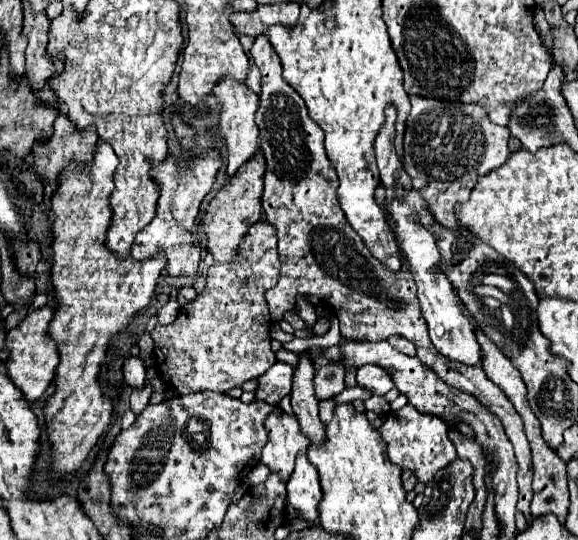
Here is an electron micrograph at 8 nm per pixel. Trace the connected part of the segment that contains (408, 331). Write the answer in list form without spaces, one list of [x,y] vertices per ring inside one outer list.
[[[258,36],[250,48],[250,56],[256,64],[256,68],[262,74],[262,94],[260,94],[260,106],[256,112],[256,126],[260,130],[260,150],[266,160],[266,174],[264,174],[264,194],[262,194],[262,208],[266,212],[266,220],[276,228],[278,226],[278,252],[282,260],[282,270],[280,270],[280,280],[270,292],[266,292],[266,302],[268,310],[274,322],[282,320],[286,310],[292,310],[296,302],[290,302],[290,298],[296,298],[298,294],[308,294],[308,296],[318,296],[326,306],[332,308],[332,312],[340,320],[340,332],[344,338],[350,340],[366,340],[366,342],[380,342],[388,340],[390,336],[398,334],[410,342],[416,344],[416,358],[422,360],[430,370],[434,370],[446,384],[452,388],[458,388],[462,392],[472,394],[480,404],[484,404],[492,414],[496,414],[506,430],[506,436],[514,444],[516,452],[516,462],[518,462],[518,510],[526,514],[526,520],[530,524],[532,514],[530,514],[530,502],[532,502],[532,460],[530,460],[530,446],[524,434],[522,418],[506,398],[506,394],[486,376],[486,372],[480,366],[466,368],[466,364],[450,364],[434,344],[430,344],[430,336],[426,332],[426,320],[422,320],[422,312],[418,308],[418,298],[416,298],[416,284],[412,280],[412,274],[408,272],[406,262],[402,260],[402,270],[398,274],[386,270],[386,268],[364,268],[364,252],[358,252],[358,244],[326,244],[326,228],[342,230],[342,208],[336,200],[336,188],[338,188],[338,176],[326,156],[324,150],[324,132],[318,124],[314,124],[308,118],[306,104],[298,96],[298,92],[286,84],[282,78],[282,66],[278,60],[278,54],[270,46],[266,36]]]

